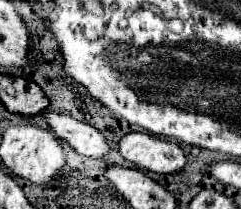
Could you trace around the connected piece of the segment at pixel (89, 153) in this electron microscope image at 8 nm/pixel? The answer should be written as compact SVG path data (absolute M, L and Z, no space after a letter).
M43 112L45 120L49 122L49 126L53 128L55 136L63 142L67 142L69 146L73 146L81 156L93 158L93 160L105 160L109 154L109 144L105 140L105 136L95 130L93 126L79 122L71 116L65 114L55 114L55 112Z

